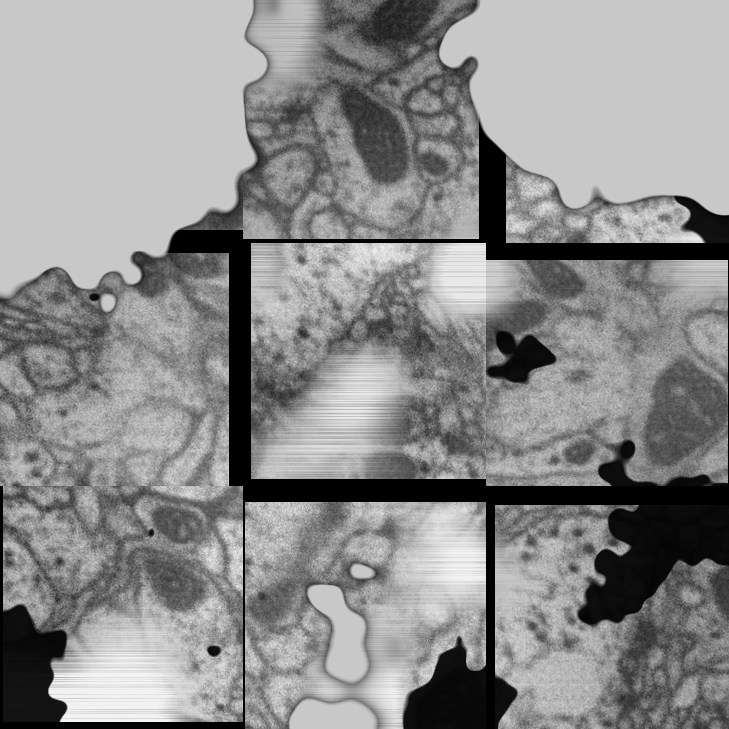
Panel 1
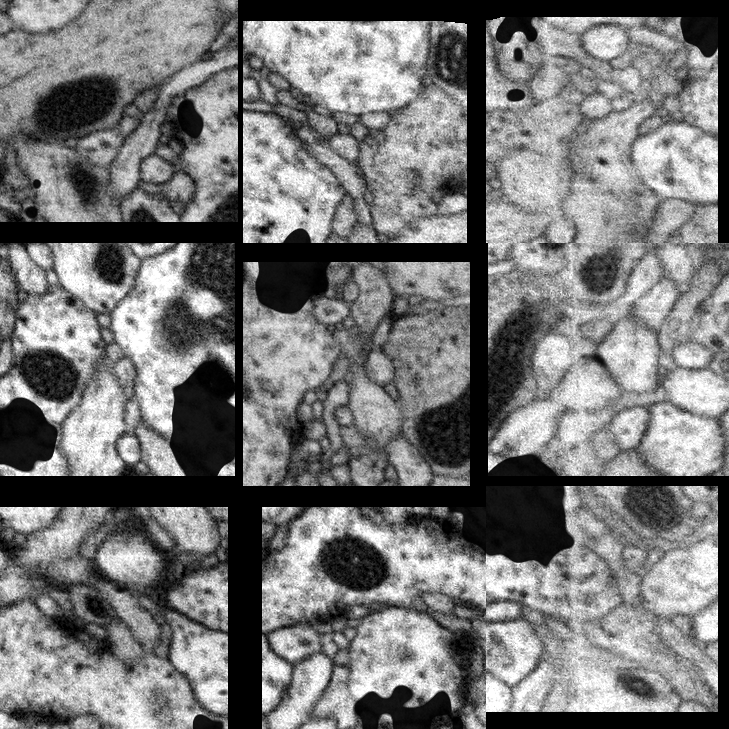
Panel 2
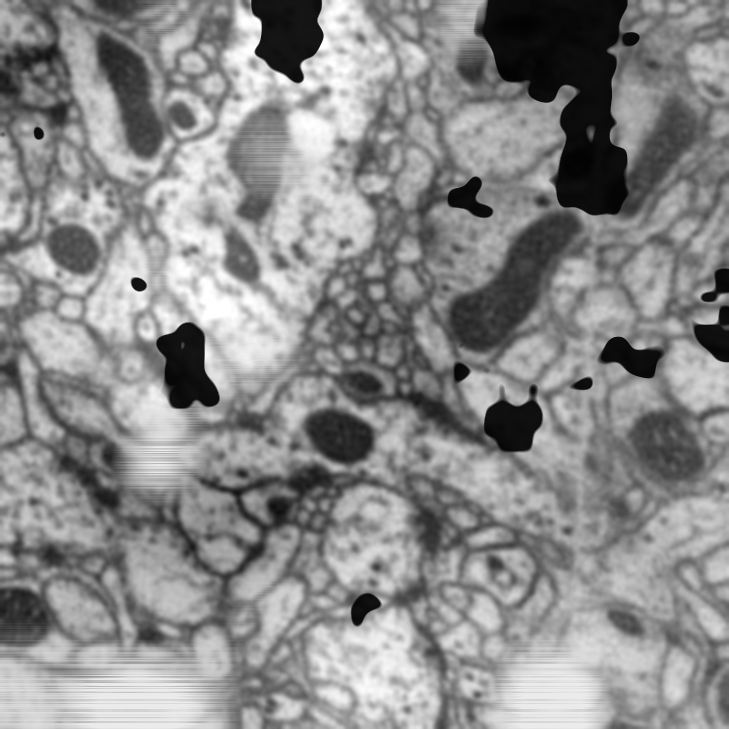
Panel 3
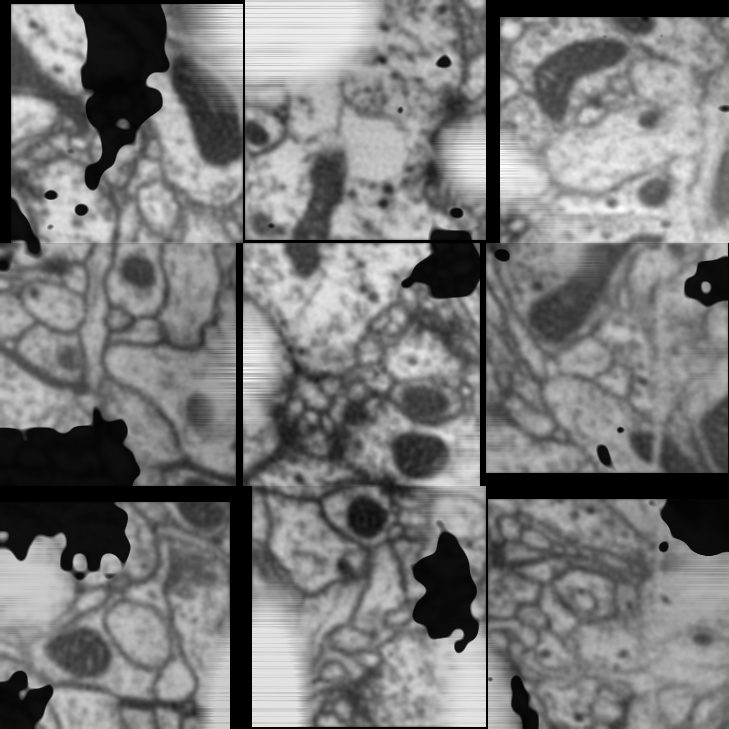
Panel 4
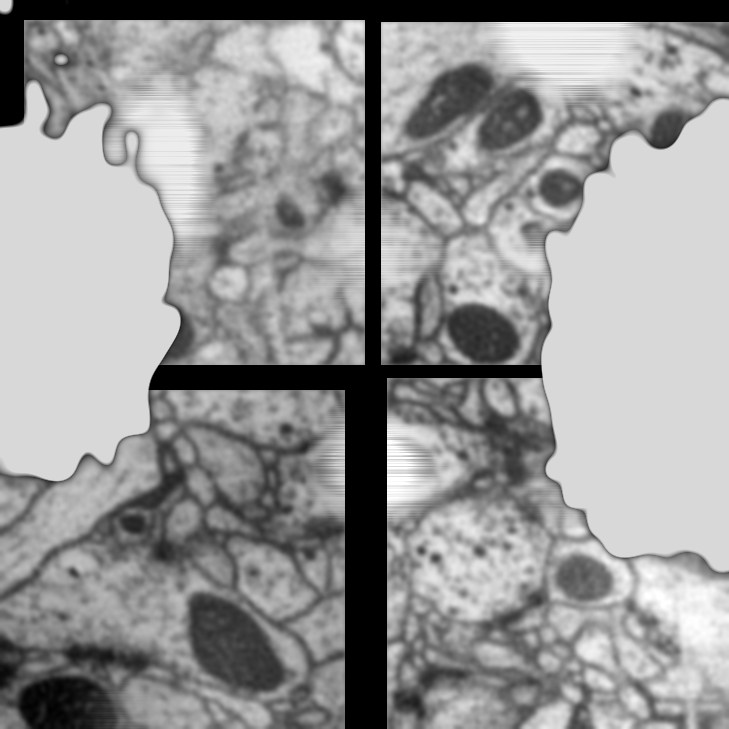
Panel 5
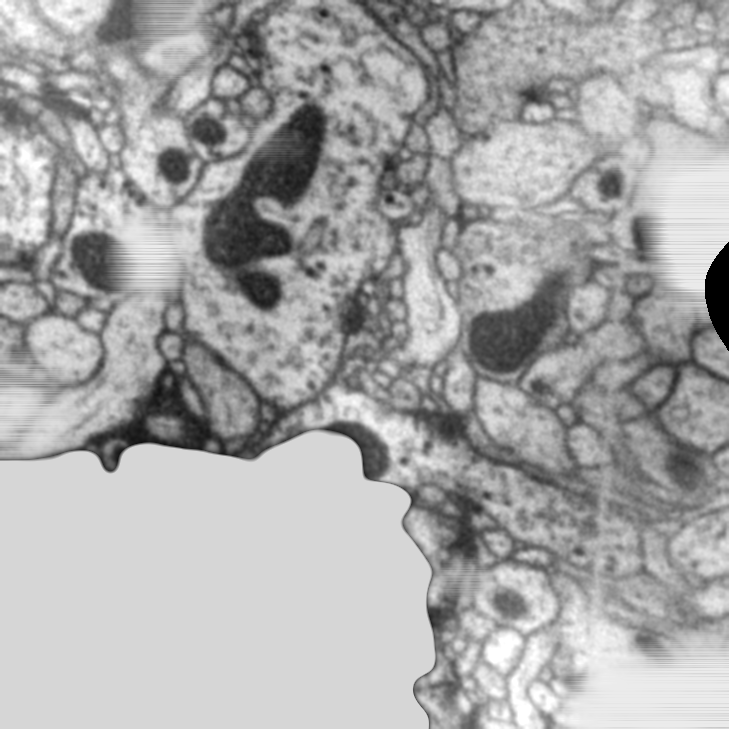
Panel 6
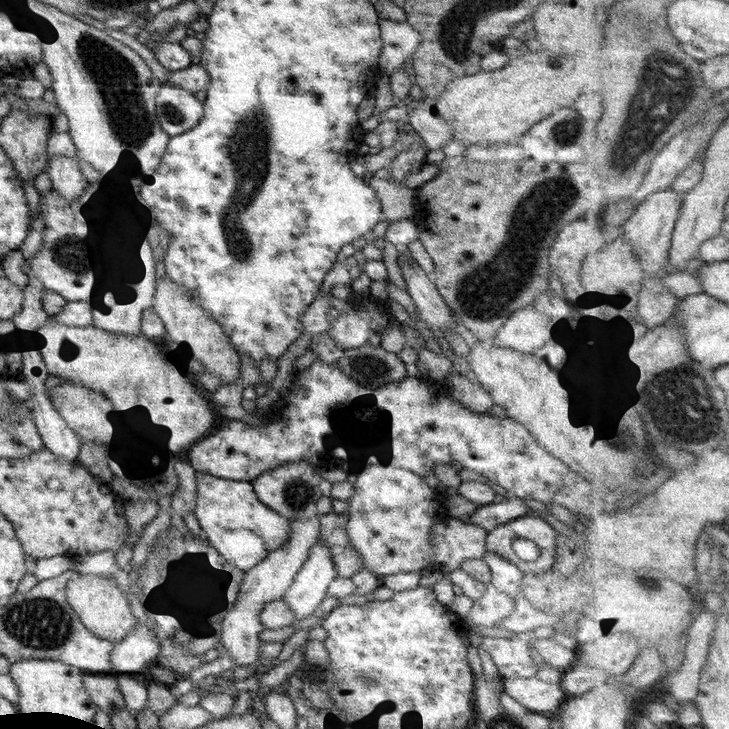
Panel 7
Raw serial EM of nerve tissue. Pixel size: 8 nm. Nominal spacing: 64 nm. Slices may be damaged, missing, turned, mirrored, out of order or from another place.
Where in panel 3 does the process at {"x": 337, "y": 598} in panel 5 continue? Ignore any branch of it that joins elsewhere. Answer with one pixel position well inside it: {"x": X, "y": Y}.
{"x": 307, "y": 563}

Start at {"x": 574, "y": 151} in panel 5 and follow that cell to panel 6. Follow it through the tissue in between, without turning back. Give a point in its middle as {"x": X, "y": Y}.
{"x": 228, "y": 84}

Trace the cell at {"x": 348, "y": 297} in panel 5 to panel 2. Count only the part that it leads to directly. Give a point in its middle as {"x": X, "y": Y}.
{"x": 703, "y": 391}

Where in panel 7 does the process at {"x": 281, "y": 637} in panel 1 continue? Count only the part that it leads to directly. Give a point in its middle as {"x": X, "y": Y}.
{"x": 527, "y": 331}

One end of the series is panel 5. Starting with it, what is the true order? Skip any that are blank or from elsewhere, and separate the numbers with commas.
5, 6, 2, 3, 7, 4, 1

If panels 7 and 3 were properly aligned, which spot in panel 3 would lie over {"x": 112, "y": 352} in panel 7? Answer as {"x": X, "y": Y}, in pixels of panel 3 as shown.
{"x": 105, "y": 349}

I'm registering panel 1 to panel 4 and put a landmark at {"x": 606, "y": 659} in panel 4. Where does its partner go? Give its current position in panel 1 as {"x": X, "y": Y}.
{"x": 66, "y": 432}

